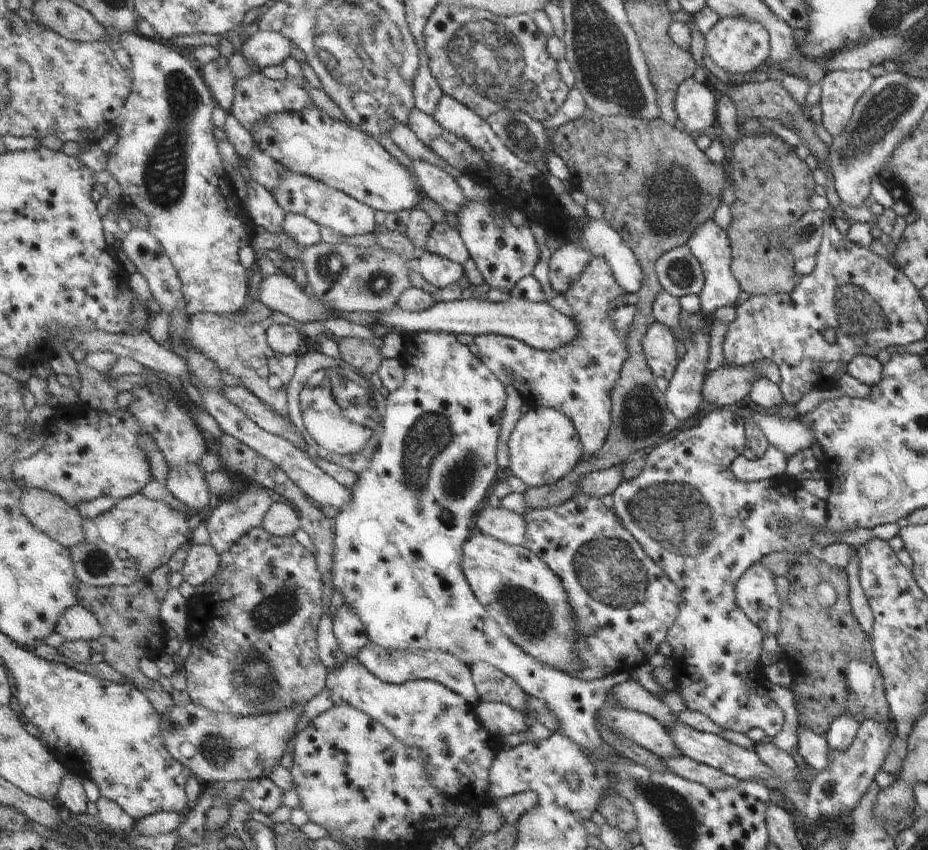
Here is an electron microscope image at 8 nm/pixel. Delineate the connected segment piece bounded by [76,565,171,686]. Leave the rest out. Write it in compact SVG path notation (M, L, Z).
M164 565L149 574L149 577L129 587L122 585L91 587L80 581L76 584L78 605L82 605L95 615L104 631L101 637L89 641L88 646L93 653L103 655L104 662L111 669L119 670L121 679L122 674L125 674L127 676L125 681L131 683L133 680L137 686L145 682L151 684L151 680L147 680L145 674L141 673L139 661L143 658L155 660L164 654L168 639L167 626L163 623L160 613L164 599L171 590L169 574L171 574L171 568Z

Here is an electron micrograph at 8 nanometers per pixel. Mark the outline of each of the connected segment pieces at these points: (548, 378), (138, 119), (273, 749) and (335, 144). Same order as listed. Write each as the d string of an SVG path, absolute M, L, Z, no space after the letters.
M594 258L590 260L581 277L560 295L565 298L579 322L580 336L574 342L555 351L541 351L528 346L521 340L497 334L477 336L473 341L477 345L479 358L505 384L505 387L513 386L521 395L527 395L529 402L535 402L537 407L548 407L560 411L569 418L570 422L573 422L584 447L583 460L595 457L604 448L609 437L613 425L612 391L617 382L620 382L624 363L630 356L628 336L633 332L632 326L621 338L613 322L609 320L611 310L627 305L622 302L623 294L626 293L619 287L611 268L603 260Z
M135 31L121 33L117 45L127 51L132 62L132 92L124 107L120 137L107 152L106 171L117 179L132 204L148 217L148 231L161 242L182 281L187 313L191 317L210 313L237 315L250 301L249 271L239 262L239 248L249 244L249 234L237 214L243 204L237 204L237 198L229 198L237 194L231 182L225 182L230 176L222 166L218 140L213 135L211 114L217 102L201 71L195 70L184 53Z
M189 703L186 706L175 706L162 716L162 739L172 756L184 764L194 777L205 782L225 783L237 780L260 780L269 777L272 771L281 764L287 744L298 732L298 723L304 716L305 705L295 705L279 712L263 715L235 715L230 713L213 713L207 708Z
M322 109L276 115L253 131L257 148L290 170L314 177L333 189L371 206L375 211L412 211L425 198L419 178L394 158L373 135L331 118Z

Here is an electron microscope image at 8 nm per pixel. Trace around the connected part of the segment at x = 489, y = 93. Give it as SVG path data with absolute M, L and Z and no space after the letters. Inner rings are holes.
M441 1L429 18L424 38L429 56L428 64L444 95L465 104L480 118L486 120L490 115L508 109L525 112L534 120L545 122L553 114L557 114L565 100L567 101L570 90L561 80L557 62L547 52L548 37L537 28L529 14L499 17L482 9L447 5Z

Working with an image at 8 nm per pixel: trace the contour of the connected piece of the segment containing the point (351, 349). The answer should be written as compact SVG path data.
M356 337L340 338L338 342L342 359L356 369L356 372L363 376L370 376L376 373L381 366L383 356L379 349L374 348L367 339Z

